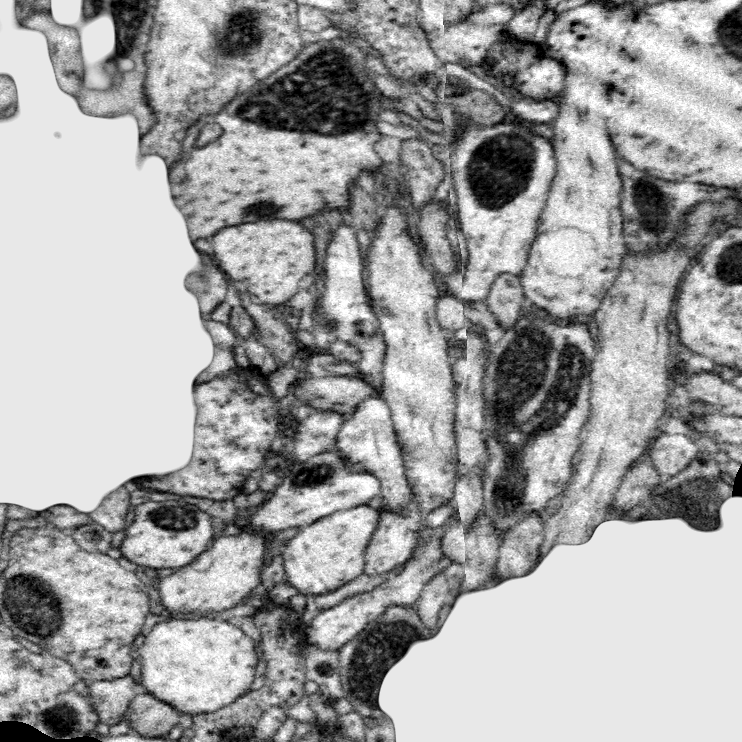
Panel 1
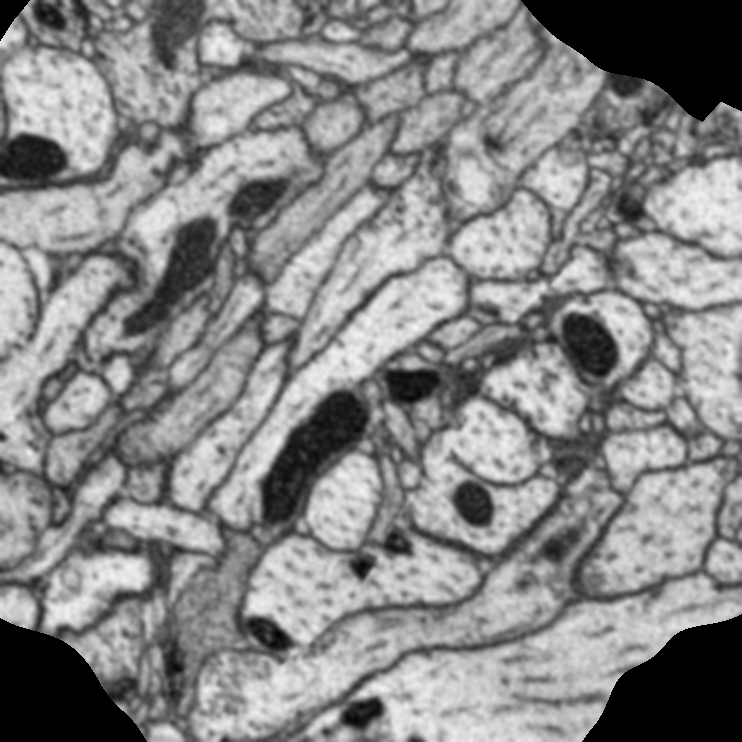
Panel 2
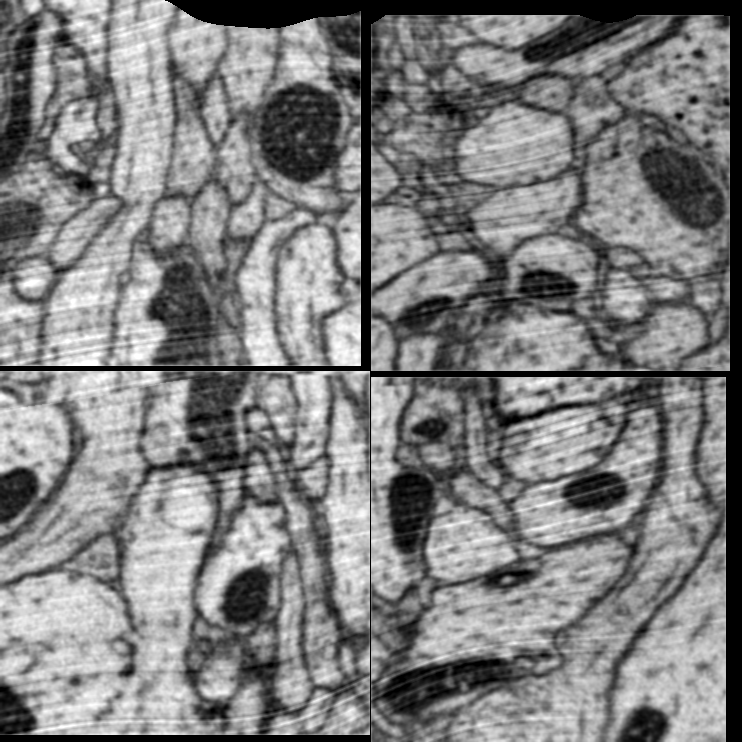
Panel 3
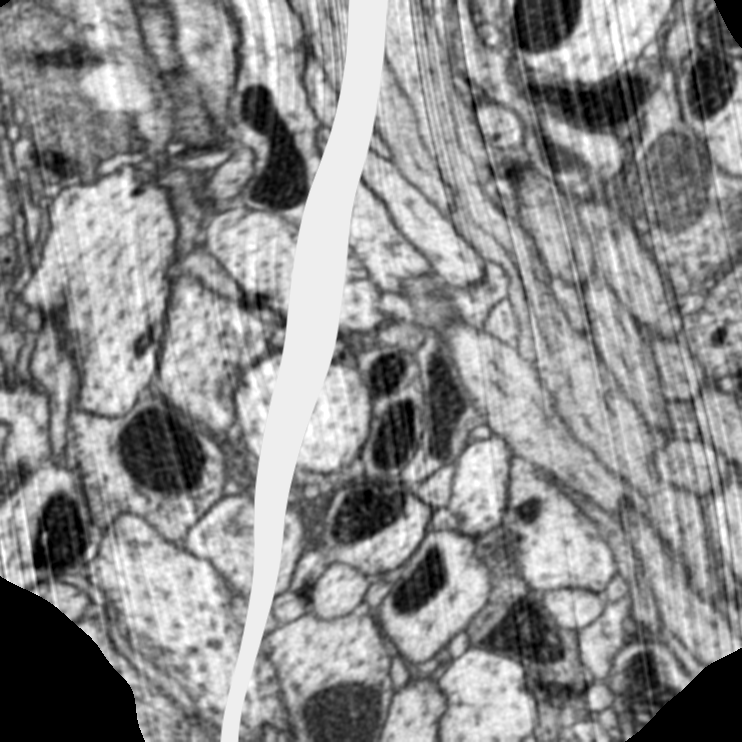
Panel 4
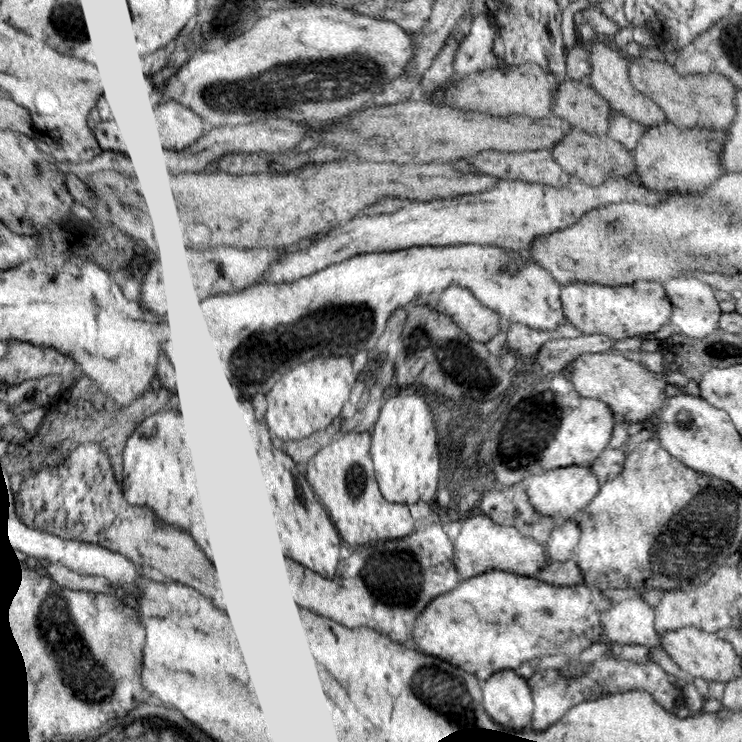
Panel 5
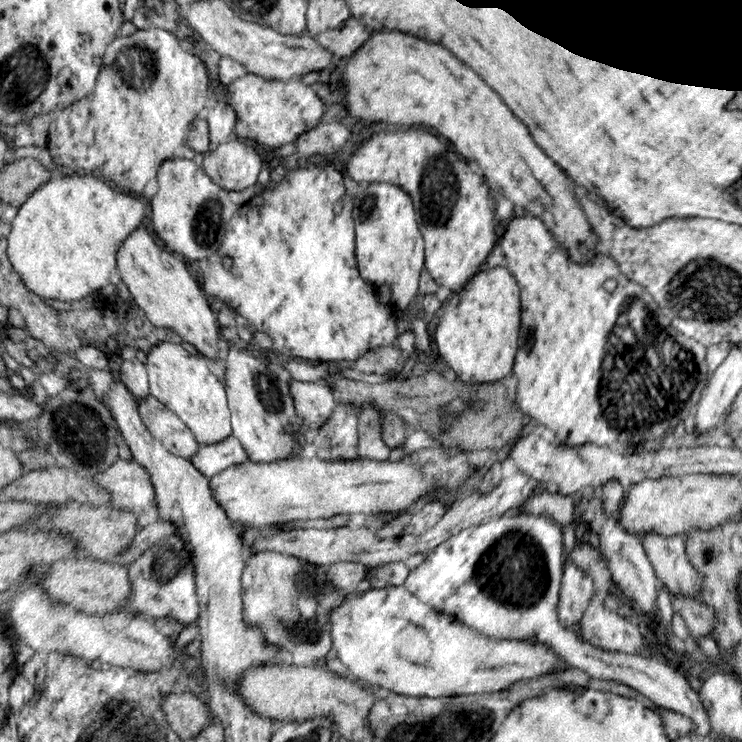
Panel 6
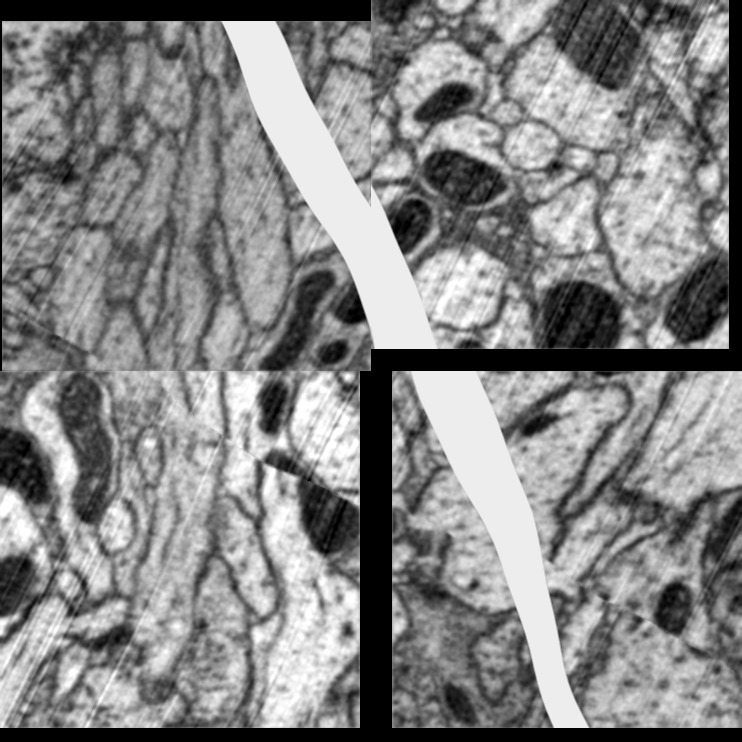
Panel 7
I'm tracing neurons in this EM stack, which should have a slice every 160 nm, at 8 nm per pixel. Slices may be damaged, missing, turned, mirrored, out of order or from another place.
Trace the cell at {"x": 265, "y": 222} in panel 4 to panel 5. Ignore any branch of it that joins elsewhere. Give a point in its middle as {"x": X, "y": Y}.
{"x": 308, "y": 399}

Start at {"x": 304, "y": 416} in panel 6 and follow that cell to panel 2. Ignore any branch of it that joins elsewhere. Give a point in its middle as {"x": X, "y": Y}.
{"x": 458, "y": 333}

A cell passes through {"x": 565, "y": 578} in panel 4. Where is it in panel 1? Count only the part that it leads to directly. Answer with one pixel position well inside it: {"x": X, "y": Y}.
{"x": 321, "y": 556}

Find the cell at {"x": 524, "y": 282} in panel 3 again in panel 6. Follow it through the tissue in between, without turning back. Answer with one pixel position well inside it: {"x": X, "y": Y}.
{"x": 191, "y": 211}

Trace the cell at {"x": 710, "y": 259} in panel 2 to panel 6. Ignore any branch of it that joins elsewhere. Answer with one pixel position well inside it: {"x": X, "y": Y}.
{"x": 159, "y": 281}

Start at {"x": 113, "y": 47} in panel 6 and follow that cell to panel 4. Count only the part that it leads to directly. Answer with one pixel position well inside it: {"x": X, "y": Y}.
{"x": 336, "y": 680}

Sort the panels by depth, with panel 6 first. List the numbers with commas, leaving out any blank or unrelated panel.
6, 1, 3, 2, 5, 7, 4

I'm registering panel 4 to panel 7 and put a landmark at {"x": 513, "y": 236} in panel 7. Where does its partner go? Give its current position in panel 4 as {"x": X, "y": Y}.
{"x": 303, "y": 501}

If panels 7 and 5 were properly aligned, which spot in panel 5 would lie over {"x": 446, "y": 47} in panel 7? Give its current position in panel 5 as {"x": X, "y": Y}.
{"x": 677, "y": 397}

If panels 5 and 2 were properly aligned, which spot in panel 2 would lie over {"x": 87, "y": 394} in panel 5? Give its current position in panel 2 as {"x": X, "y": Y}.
{"x": 183, "y": 636}

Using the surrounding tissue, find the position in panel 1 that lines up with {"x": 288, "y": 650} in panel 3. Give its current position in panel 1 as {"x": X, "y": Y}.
{"x": 462, "y": 119}

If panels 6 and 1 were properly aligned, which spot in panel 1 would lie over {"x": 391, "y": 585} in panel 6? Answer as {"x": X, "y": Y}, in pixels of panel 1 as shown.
{"x": 511, "y": 287}

